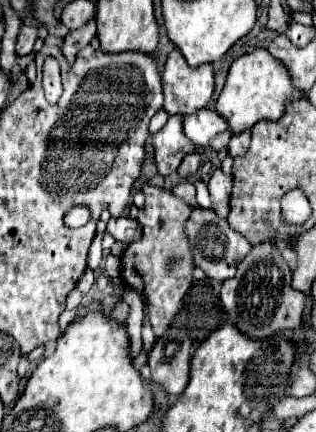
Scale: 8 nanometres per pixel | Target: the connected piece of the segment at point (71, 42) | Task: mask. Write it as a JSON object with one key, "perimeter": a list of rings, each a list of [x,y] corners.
{"perimeter":[[[91,19],[89,23],[85,23],[81,29],[71,31],[71,33],[65,37],[65,45],[63,45],[63,49],[61,49],[61,51],[65,53],[65,57],[67,57],[67,61],[73,61],[75,55],[77,55],[85,45],[89,45],[95,35],[97,35],[97,23],[95,23],[95,19]]]}

